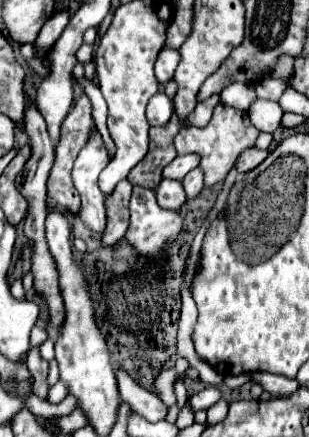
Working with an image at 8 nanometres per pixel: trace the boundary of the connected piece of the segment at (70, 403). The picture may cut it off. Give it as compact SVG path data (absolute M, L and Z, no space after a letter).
M30 395L26 407L40 419L54 419L54 417L64 417L64 415L70 415L72 411L76 411L78 409L78 399L68 395L60 403L48 403L48 401L44 401L36 395Z

